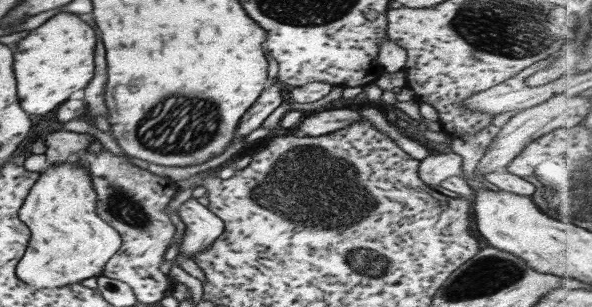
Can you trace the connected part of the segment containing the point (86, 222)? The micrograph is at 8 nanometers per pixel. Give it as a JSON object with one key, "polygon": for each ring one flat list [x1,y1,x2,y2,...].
{"polygon":[[78,153,71,154,63,164,49,166,45,172,39,174,17,212,18,219,27,226,30,233,26,250,16,264,16,278,20,280,34,282,34,278,42,274,42,278,46,280,46,288,62,288,69,284,78,284,87,278,96,279,102,275,107,260,122,244,120,235,94,212,95,193,92,182,85,168,77,166,77,156]]}

